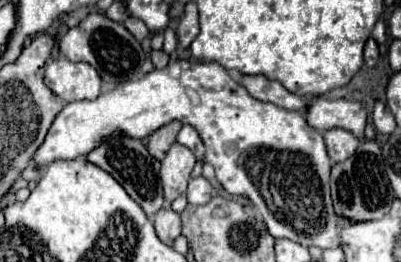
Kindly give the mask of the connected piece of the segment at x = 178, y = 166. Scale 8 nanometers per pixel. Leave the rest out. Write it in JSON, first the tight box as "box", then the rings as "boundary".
{"box":[161,143,195,203],"boundary":[[[175,143],[167,151],[165,159],[161,161],[161,183],[163,183],[165,201],[171,203],[181,193],[185,193],[193,165],[195,165],[195,155],[187,147]]]}

